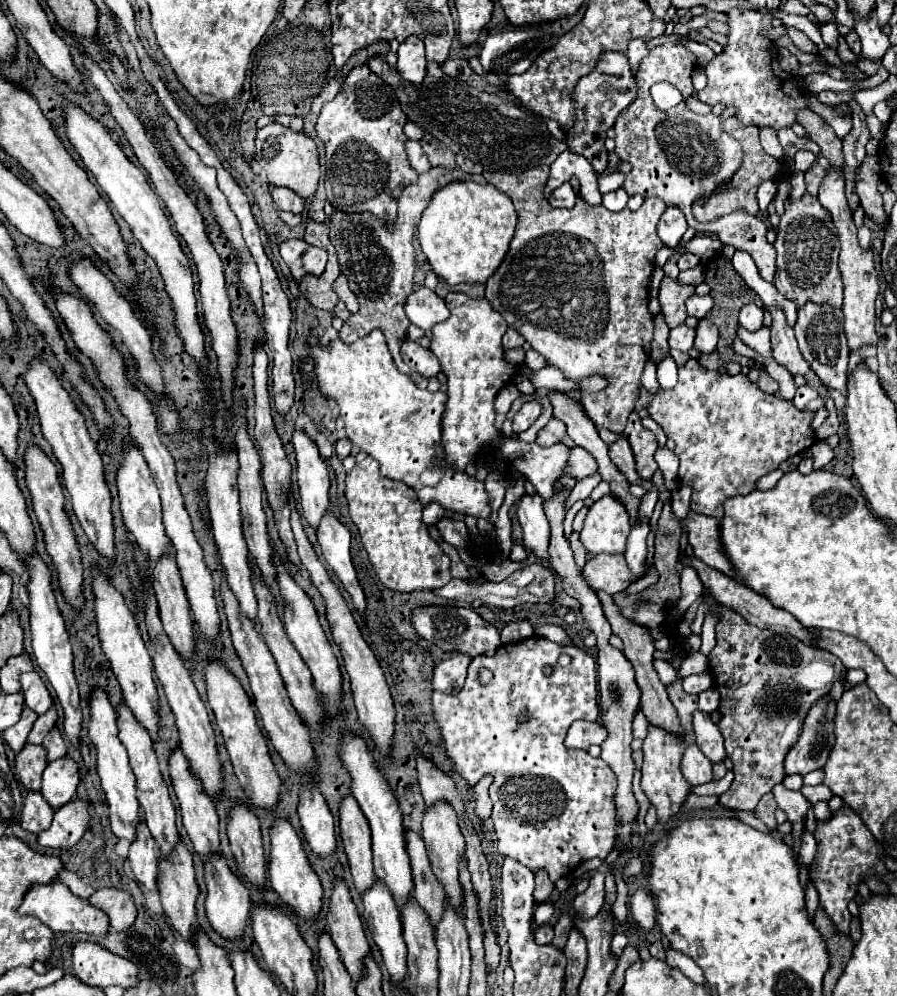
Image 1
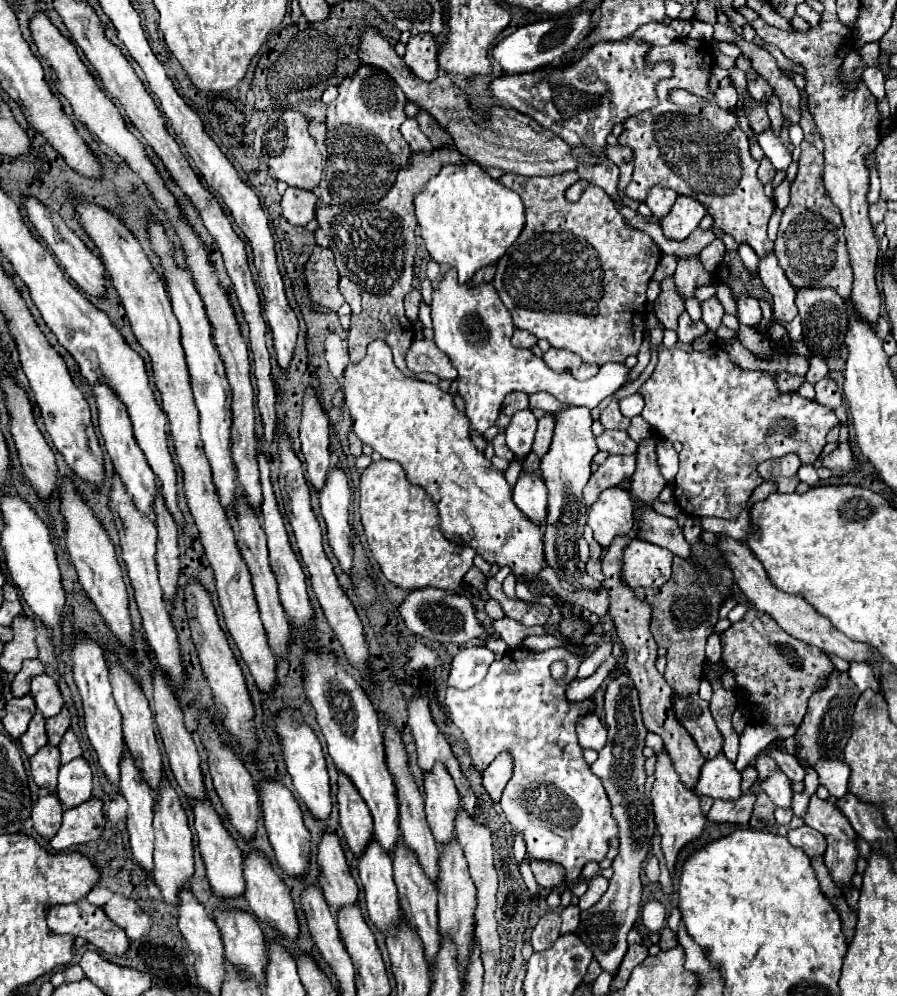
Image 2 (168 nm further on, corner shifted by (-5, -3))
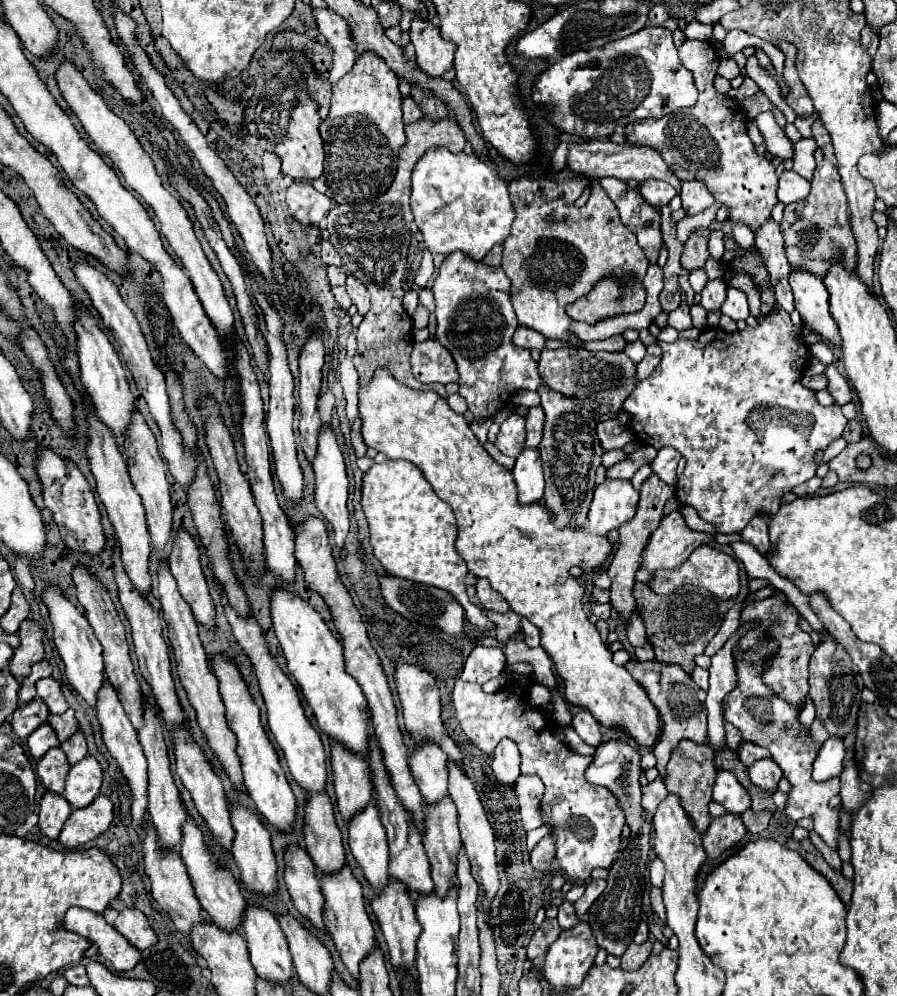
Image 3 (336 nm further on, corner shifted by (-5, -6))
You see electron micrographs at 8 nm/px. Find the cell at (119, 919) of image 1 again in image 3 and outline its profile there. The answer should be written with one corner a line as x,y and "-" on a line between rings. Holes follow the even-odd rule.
122,909
114,921
114,927
128,939
128,943
132,943
140,951
156,943
156,933
152,931
146,915
138,909

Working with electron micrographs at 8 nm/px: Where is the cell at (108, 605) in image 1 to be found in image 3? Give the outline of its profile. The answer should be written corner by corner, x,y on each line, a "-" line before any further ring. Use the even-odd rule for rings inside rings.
50,449
38,451
36,469
44,487
44,503
52,511
54,521
58,523
60,535
66,541
68,549
86,551
90,557
98,557
106,549
106,537
100,523
100,511
94,501
94,493
90,491
90,485
84,479
84,475
72,461
58,457

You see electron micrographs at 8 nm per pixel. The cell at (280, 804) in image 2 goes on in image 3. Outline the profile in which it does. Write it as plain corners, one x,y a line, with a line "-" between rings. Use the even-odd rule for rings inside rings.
214,655
212,673
220,681
220,695
226,705
226,719
238,739
238,755
242,761
244,783
246,783
246,789
248,789
252,801
258,807
258,813
266,819
268,825
272,825
278,831
292,829
292,825
296,821
296,797
288,785
284,769
280,767
278,755
276,755
272,743
268,741
266,731
260,725
260,711
258,711
254,699
250,697
240,671
226,657

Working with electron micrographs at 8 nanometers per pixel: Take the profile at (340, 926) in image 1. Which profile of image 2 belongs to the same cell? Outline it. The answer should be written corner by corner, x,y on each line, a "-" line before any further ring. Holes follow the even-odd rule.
324,832
318,844
318,884
324,890
326,902
334,912
342,906
354,904
358,898
358,886
350,876
340,838
332,832

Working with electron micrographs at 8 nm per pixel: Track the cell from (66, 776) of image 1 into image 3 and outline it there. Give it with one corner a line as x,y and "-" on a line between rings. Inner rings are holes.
84,757
76,765
70,767
66,777
64,799
72,805
72,809
80,809
90,805
100,791
102,785
102,769
94,757

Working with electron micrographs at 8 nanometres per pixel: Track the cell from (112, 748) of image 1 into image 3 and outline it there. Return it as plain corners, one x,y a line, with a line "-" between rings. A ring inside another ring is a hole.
48,587
42,595
48,611
50,611
50,619
52,619
52,627
54,627
54,645
66,665
66,677
70,681
70,685
78,691
78,695
90,705
96,707
96,699
98,699
98,691
100,687
104,687
106,683
106,675
104,675
104,661
102,661
102,647
100,641
96,639
88,619
68,601
62,597
62,593
56,587

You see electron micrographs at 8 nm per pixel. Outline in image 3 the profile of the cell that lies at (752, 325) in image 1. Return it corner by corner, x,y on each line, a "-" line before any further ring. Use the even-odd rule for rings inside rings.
728,287
728,297
720,309
724,315
732,317
734,321
744,321
750,317
750,309
748,309
748,301
746,295
734,287

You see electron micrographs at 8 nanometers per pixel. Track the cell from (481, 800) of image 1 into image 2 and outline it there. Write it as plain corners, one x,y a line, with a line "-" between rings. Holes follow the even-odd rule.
508,750
500,752
496,756
496,760
484,770
484,788
486,792
492,796
494,802
500,802
502,790
506,786
506,782
512,776
512,754

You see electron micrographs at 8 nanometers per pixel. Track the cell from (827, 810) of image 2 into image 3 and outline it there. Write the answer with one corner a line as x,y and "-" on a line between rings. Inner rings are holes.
764,643
756,647
754,651
740,653
736,657
736,671
738,671
738,683
736,689
724,697
724,719
730,721
744,737
744,741
752,741
756,745
766,747
772,753
772,759
780,765
784,777
792,783
792,791
788,793
786,803
786,815
792,821
812,817
814,831
826,841
830,849
838,849
838,837
840,837
840,811
830,807
828,801
838,795
840,791
840,779
830,779
826,783
816,783
812,779
812,763
818,755
818,745
810,739
808,731
798,725
798,713
800,707
788,705
784,699
778,699
764,687
760,681
760,667
768,653
776,649
776,643

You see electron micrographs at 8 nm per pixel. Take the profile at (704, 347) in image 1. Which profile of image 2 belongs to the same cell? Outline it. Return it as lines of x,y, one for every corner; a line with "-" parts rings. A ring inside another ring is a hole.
716,296
702,302
702,322
708,326
708,330
716,332
716,328
722,324
722,316
724,316
724,308

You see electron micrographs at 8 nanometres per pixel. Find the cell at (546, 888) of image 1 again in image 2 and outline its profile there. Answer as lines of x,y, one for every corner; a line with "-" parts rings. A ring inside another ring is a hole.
530,860
530,868
534,872
536,882
542,888
558,888
564,884
564,868
560,864
548,860

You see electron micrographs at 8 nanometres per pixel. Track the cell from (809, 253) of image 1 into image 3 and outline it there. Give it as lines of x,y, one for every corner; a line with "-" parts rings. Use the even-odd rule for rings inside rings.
814,121
812,137
816,139
818,147
824,151
824,161
816,165
810,193
804,199
786,205
784,209
780,231
784,235
786,259
792,269
810,271
812,275
820,275
820,277
828,273
828,267
832,263
840,263
846,267
846,271
852,273
856,269
856,241
850,231
848,203
846,203
846,195
836,169
832,141
828,139
828,131
820,121

